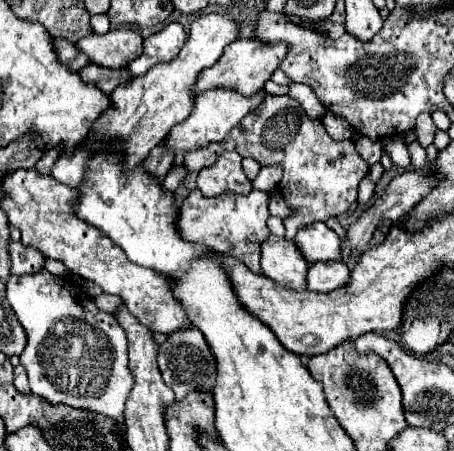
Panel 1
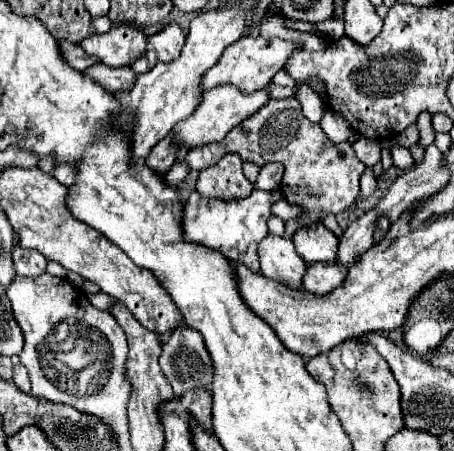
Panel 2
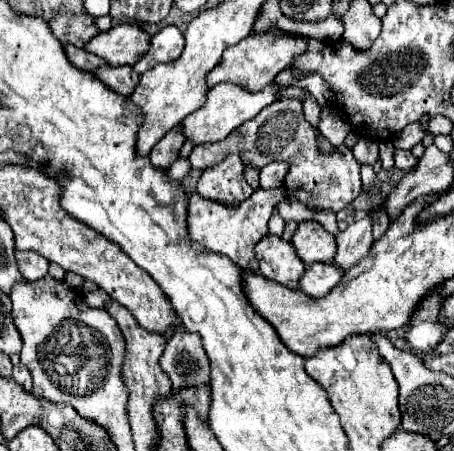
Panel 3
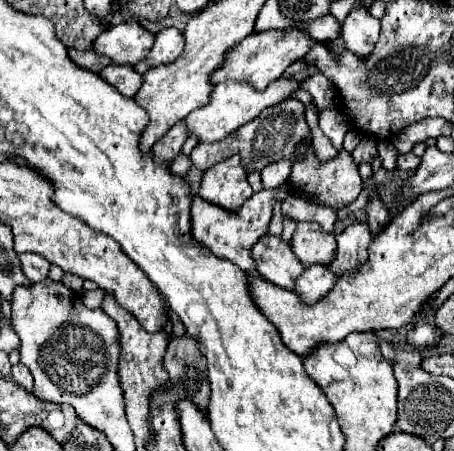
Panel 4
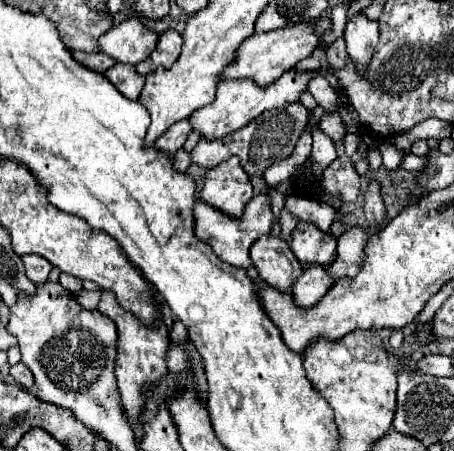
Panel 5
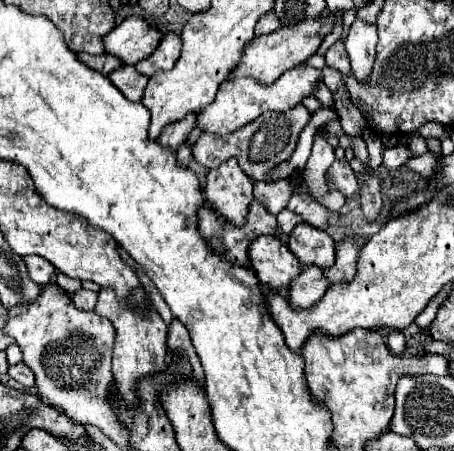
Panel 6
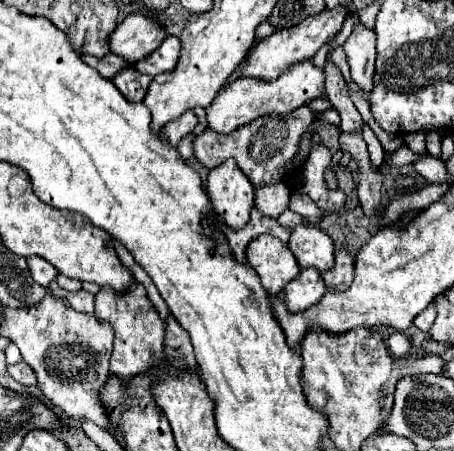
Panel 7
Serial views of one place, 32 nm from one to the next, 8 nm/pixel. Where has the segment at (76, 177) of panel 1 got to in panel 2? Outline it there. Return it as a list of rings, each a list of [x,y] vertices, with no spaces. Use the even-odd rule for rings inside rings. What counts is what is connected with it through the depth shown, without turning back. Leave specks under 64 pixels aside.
[[[62,164],[62,166],[58,166],[58,168],[54,170],[54,178],[56,178],[60,184],[68,186],[68,184],[72,184],[72,182],[76,180],[76,168],[74,168],[74,166],[68,168],[68,164]]]

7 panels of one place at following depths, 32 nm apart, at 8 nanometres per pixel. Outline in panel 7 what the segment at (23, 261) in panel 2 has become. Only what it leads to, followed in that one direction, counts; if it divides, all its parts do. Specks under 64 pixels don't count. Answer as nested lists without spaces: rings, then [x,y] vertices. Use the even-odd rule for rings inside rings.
[[[28,256],[28,266],[30,266],[30,272],[32,272],[32,278],[40,284],[40,286],[48,286],[52,280],[56,280],[58,272],[56,268],[52,268],[52,264],[48,264],[46,260],[42,260],[40,256]]]

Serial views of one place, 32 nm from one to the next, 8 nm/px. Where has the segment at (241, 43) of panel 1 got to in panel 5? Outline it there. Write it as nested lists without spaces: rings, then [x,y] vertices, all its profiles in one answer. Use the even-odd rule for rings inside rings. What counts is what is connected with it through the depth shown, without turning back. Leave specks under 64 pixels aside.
[[[312,20],[294,26],[284,26],[274,32],[254,34],[240,46],[238,58],[226,68],[224,78],[252,78],[258,86],[268,86],[278,80],[284,72],[292,70],[300,60],[308,58],[320,46],[320,36]]]

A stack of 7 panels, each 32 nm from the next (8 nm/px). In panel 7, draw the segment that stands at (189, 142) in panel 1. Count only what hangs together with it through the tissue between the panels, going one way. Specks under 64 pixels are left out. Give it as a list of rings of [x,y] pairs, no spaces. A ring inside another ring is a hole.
[[[304,60],[300,64],[294,64],[292,68],[286,68],[282,76],[276,80],[260,80],[260,78],[238,78],[234,84],[222,88],[214,102],[206,108],[208,112],[208,128],[230,134],[236,128],[264,116],[264,114],[288,114],[294,112],[300,106],[310,104],[312,100],[322,98],[324,94],[324,70],[316,68],[312,60]]]

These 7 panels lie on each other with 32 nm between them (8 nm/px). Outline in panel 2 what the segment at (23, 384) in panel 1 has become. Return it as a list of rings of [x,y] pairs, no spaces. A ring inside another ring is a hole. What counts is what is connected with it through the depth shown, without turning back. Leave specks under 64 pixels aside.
[[[22,364],[14,366],[14,382],[16,382],[16,386],[18,386],[22,392],[30,392],[30,378],[28,378],[28,370],[26,370]]]

